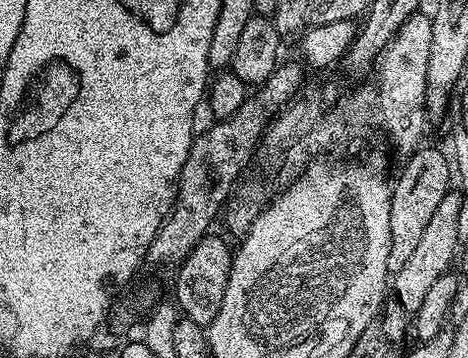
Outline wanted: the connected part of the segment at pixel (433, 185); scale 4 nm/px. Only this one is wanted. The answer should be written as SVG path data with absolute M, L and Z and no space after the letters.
M418 147L408 153L405 165L401 168L397 180L392 181L391 187L391 250L387 253L387 266L390 273L403 270L407 261L415 251L419 243L419 237L423 230L430 224L431 218L439 202L451 191L451 160L437 148Z

